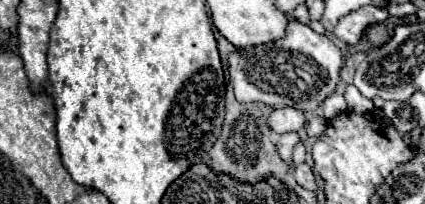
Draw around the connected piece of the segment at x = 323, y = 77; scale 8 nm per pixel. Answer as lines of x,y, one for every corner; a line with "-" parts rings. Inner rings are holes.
289,19
289,33
283,39
277,39
269,45
243,49
243,55
237,51
229,57
229,75
235,87
235,97
241,103
263,101
271,107
297,107
305,113
317,109
337,87
339,73
343,69
343,53
325,37
315,33
309,25
299,23
297,19

